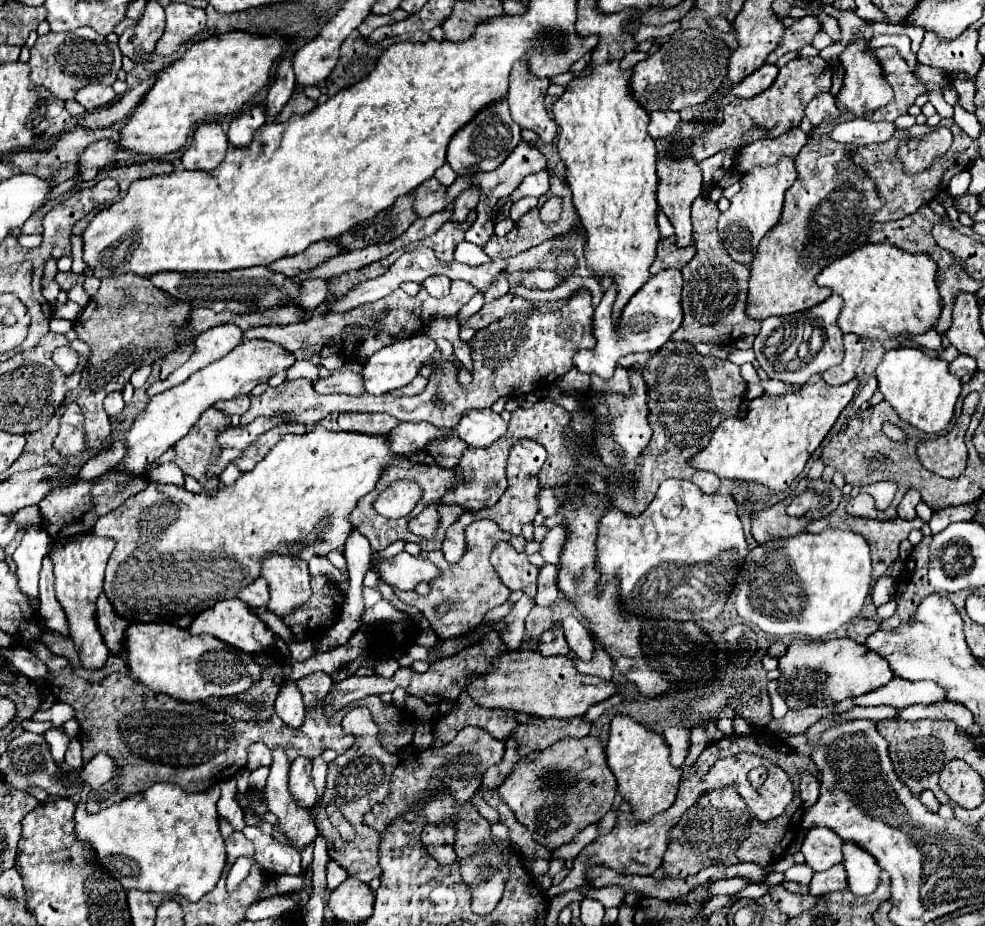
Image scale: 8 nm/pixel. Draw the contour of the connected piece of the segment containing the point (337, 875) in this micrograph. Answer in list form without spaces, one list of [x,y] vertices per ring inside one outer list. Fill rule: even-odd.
[[[329,861],[329,867],[327,867],[327,885],[329,885],[329,889],[339,887],[339,883],[343,883],[343,879],[347,879],[347,877],[349,877],[349,873],[347,873],[345,867],[341,867],[335,861]]]

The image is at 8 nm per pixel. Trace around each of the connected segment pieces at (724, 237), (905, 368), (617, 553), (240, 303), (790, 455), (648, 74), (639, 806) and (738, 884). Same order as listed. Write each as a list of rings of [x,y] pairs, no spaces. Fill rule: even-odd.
[[[779,159],[777,167],[753,167],[751,171],[743,173],[739,193],[731,199],[729,209],[719,217],[719,237],[727,253],[735,261],[743,265],[749,265],[753,261],[759,241],[779,221],[783,209],[783,195],[793,185],[795,179],[797,179],[795,159]]]
[[[913,347],[891,349],[879,363],[875,377],[885,401],[905,423],[917,427],[923,433],[939,433],[951,421],[953,407],[961,391],[961,381],[959,377],[949,373],[947,361],[931,359],[923,351]]]
[[[667,479],[661,483],[657,497],[651,501],[647,511],[639,517],[625,515],[623,511],[607,511],[599,521],[597,537],[597,569],[601,581],[611,577],[621,581],[621,603],[635,615],[673,619],[673,621],[713,621],[735,585],[735,577],[743,559],[747,557],[747,541],[737,517],[737,505],[729,495],[705,495],[691,481]]]
[[[249,267],[249,269],[235,269],[227,273],[177,273],[177,271],[161,271],[159,275],[151,275],[149,279],[155,287],[171,293],[173,297],[191,303],[193,307],[207,307],[213,311],[233,311],[245,313],[247,307],[255,305],[259,309],[277,307],[281,299],[295,295],[299,285],[287,285],[289,277],[281,273],[273,273],[265,267]]]
[[[819,379],[817,383],[805,385],[799,393],[783,397],[757,397],[749,403],[749,413],[743,419],[731,417],[723,421],[713,431],[709,445],[693,455],[689,465],[693,469],[711,471],[719,479],[741,479],[765,485],[775,493],[785,491],[801,475],[807,459],[851,401],[855,389],[857,379],[839,387],[831,387]]]
[[[695,29],[693,31],[681,31],[681,33],[673,35],[667,43],[663,43],[657,53],[651,53],[645,61],[639,61],[633,67],[631,95],[649,113],[651,111],[681,111],[685,107],[701,105],[721,87],[721,83],[723,83],[723,79],[727,75],[729,53],[731,53],[731,49],[723,41],[719,41],[719,39],[711,37],[711,35],[705,35],[705,33],[695,31]]]
[[[617,715],[611,721],[605,755],[609,769],[617,779],[617,789],[623,799],[633,807],[633,815],[637,821],[647,821],[673,805],[681,783],[681,771],[671,765],[669,747],[661,733],[645,729],[631,717]]]
[[[736,877],[725,879],[725,881],[715,881],[715,883],[709,885],[707,891],[709,891],[709,897],[715,897],[715,895],[737,895],[737,893],[741,893],[749,884],[741,881],[741,878]]]

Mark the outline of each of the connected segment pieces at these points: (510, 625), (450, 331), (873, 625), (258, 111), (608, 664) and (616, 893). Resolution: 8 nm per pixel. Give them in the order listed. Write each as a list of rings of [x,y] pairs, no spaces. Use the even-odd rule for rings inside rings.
[[[523,595],[511,609],[511,613],[503,619],[503,631],[499,631],[503,643],[507,643],[509,651],[515,651],[521,647],[523,641],[523,629],[525,629],[525,617],[535,607],[535,601]]]
[[[455,317],[434,320],[429,324],[429,327],[427,326],[425,333],[426,330],[427,335],[435,341],[440,338],[445,338],[451,341],[453,343],[453,351],[455,351],[455,353],[461,353],[461,363],[463,363],[467,369],[471,369],[471,349],[469,349],[469,345],[467,345],[465,341],[461,341],[459,337],[460,326]]]
[[[859,617],[855,623],[849,623],[847,625],[847,637],[853,637],[855,641],[863,643],[871,633],[875,633],[875,629],[879,629],[879,623],[875,619],[865,619],[865,617]]]
[[[259,103],[259,105],[253,105],[245,111],[241,111],[229,125],[229,131],[227,131],[227,137],[229,137],[229,143],[235,145],[235,147],[245,147],[247,143],[251,143],[253,139],[253,133],[265,123],[265,107]]]
[[[599,643],[595,645],[595,653],[593,653],[591,661],[583,661],[581,663],[581,659],[576,656],[573,659],[577,667],[583,665],[583,669],[577,669],[579,673],[583,673],[583,675],[597,675],[597,677],[601,677],[605,681],[611,681],[611,677],[613,677],[613,659],[605,653],[605,649]]]
[[[591,885],[587,887],[581,887],[583,891],[587,891],[587,897],[593,897],[593,899],[599,899],[605,907],[619,907],[623,905],[623,899],[625,899],[625,891],[621,887],[603,887],[603,889],[593,889]]]

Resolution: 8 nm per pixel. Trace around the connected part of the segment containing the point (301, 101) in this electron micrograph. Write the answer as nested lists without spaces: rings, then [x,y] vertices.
[[[303,93],[293,95],[293,97],[285,103],[283,111],[281,111],[275,119],[277,119],[277,121],[287,121],[291,115],[305,115],[305,113],[309,113],[315,105],[317,105],[317,103],[315,103],[313,99],[309,99],[309,97],[305,97]]]

